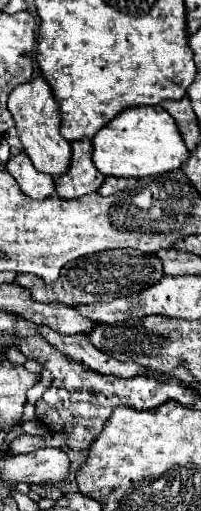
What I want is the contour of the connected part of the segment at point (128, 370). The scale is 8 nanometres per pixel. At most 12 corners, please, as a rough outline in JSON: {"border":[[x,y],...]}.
{"border":[[38,327],[50,345],[82,365],[114,377],[146,377],[150,367],[122,363],[82,335]]}

